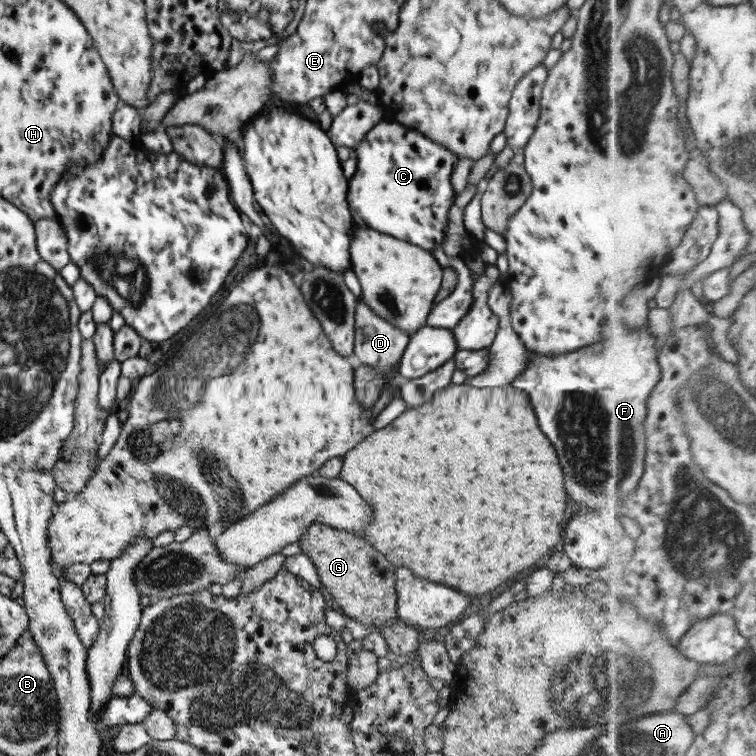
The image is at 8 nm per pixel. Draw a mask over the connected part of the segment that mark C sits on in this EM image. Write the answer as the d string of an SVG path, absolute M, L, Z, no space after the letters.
M384 120L369 128L369 132L365 132L363 140L352 149L352 152L357 168L348 181L346 200L357 221L381 234L407 241L429 252L441 248L441 243L445 239L447 213L455 198L449 176L454 164L457 163L457 158L441 144L435 144L433 140L421 136L421 132L407 128L403 124Z

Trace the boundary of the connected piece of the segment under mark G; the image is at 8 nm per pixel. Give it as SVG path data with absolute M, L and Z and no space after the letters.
M311 524L308 532L300 537L302 552L315 566L320 591L343 615L363 625L382 629L387 622L397 619L394 591L395 567L359 536L352 532L330 528L325 524Z

